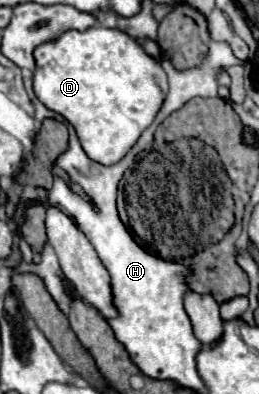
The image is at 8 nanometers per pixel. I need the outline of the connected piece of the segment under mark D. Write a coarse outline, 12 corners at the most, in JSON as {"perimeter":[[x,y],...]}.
{"perimeter":[[101,25],[35,49],[37,99],[115,165],[169,89]]}

